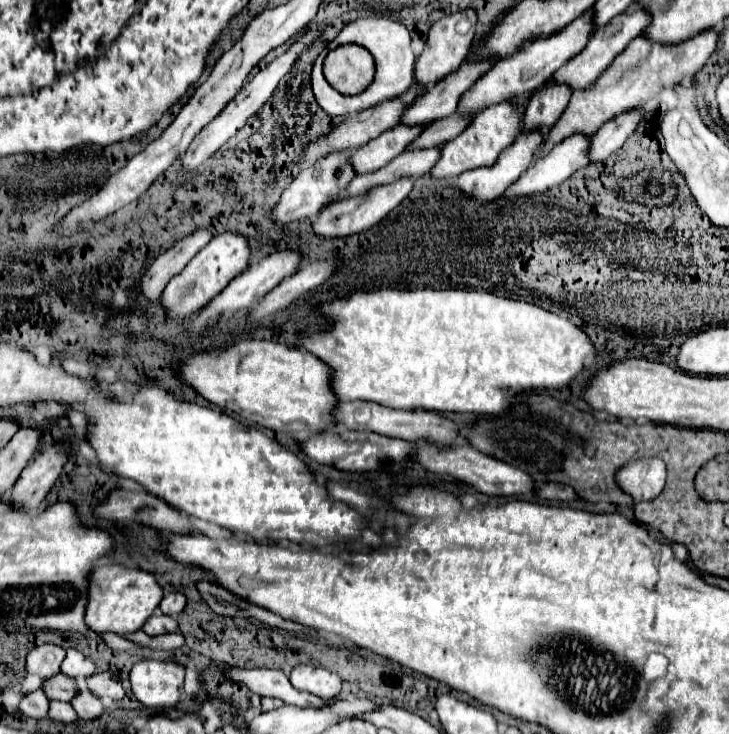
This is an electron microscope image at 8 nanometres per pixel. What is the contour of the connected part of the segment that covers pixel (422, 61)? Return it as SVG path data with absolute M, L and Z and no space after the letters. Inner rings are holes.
M465 8L465 10L459 10L455 14L449 14L449 16L443 16L441 20L437 20L429 30L425 50L417 60L415 80L419 84L431 84L431 82L437 82L443 76L451 74L455 68L459 68L459 64L467 58L467 54L473 46L475 34L477 34L477 12L473 8Z

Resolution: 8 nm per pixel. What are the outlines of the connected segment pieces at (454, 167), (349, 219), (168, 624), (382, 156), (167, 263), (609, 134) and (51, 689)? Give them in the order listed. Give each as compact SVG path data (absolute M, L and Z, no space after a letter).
M503 102L493 104L487 110L479 112L463 134L459 134L455 140L443 144L441 160L431 168L431 176L433 178L453 178L465 170L495 164L499 152L503 148L507 148L507 144L511 144L511 140L515 138L515 132L519 132L521 120L523 120L523 114L513 114L511 108L507 108L507 104L503 104Z
M399 178L391 184L373 186L365 196L337 200L335 204L331 204L331 206L323 208L323 212L319 212L317 220L313 222L313 230L323 238L345 238L345 236L363 232L363 230L375 226L377 222L381 222L395 206L399 206L403 202L403 198L407 198L411 188L413 188L413 178Z
M153 614L143 624L143 632L149 636L159 636L163 632L175 632L175 630L177 630L177 620L173 616L163 616L163 614Z
M399 124L399 126L383 132L379 138L363 144L351 156L351 164L353 164L355 172L357 174L361 174L361 172L375 172L375 170L387 166L423 130L425 130L425 126L405 126L405 124Z
M199 228L193 234L181 238L175 242L175 246L171 246L167 252L163 252L153 266L149 268L149 272L143 276L141 280L141 292L147 298L159 298L161 292L165 290L165 286L169 284L169 280L173 276L177 276L187 262L213 238L213 234L207 228Z
M639 108L639 110L629 110L629 112L621 112L619 116L611 118L609 122L605 122L597 134L595 140L591 140L591 162L599 162L609 158L613 152L617 152L623 142L635 132L635 128L639 126L639 122L645 118L647 110Z
M59 672L51 680L47 680L47 684L43 684L43 690L47 692L49 700L71 702L79 694L79 684L77 684L77 680L73 680L73 678Z

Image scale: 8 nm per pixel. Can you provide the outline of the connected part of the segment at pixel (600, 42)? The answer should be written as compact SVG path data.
M631 8L627 12L621 12L619 16L615 16L609 24L605 24L603 28L597 28L597 32L591 36L589 44L575 56L571 58L567 64L563 64L557 72L555 72L555 80L563 80L567 84L571 84L571 88L587 88L591 86L603 72L605 68L627 48L627 44L639 36L643 32L643 28L647 28L651 24L651 14L643 8Z

